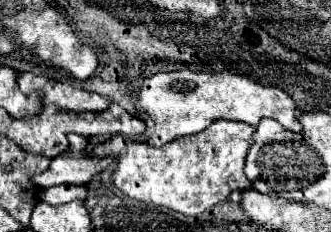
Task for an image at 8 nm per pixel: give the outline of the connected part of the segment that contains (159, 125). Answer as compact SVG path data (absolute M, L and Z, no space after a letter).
M172 71L172 73L156 73L154 77L144 79L144 85L138 93L138 101L148 117L156 123L154 147L162 147L176 137L194 135L206 129L216 119L242 121L248 125L258 125L260 119L270 117L278 119L290 131L302 131L298 123L298 105L294 99L278 87L262 85L244 75L232 71L216 71L216 73L194 73L194 71Z

